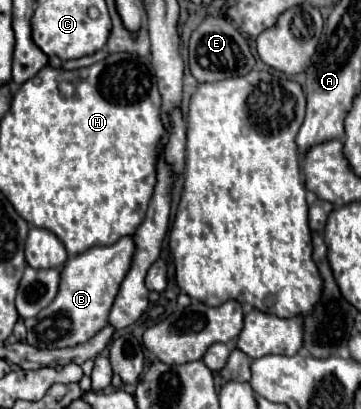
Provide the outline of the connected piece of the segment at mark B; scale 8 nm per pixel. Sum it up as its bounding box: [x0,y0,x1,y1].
[27,237,133,349]

